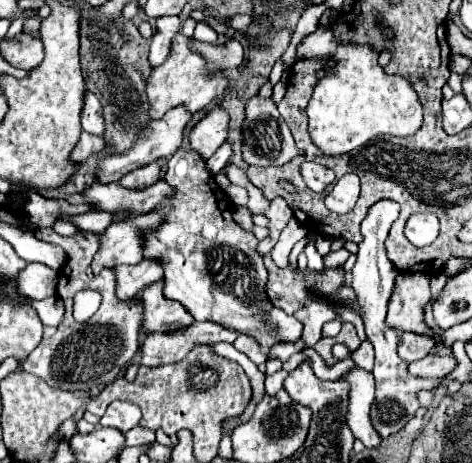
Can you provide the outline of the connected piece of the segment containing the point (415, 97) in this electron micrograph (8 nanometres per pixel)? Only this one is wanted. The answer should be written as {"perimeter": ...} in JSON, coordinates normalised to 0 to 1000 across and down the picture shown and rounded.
{"perimeter":[[[676,56],[663,73],[650,73],[633,104],[629,104],[629,125],[646,130],[646,125],[667,125],[667,130],[684,130],[684,134],[706,134],[701,143],[689,147],[689,164],[672,177],[663,207],[655,216],[650,229],[650,251],[655,251],[655,289],[659,302],[689,328],[701,337],[714,333],[731,333],[744,328],[761,315],[773,315],[784,305],[809,298],[816,289],[824,294],[871,294],[879,289],[892,268],[896,268],[896,225],[888,216],[888,203],[879,199],[875,181],[854,168],[854,164],[824,164],[816,160],[811,143],[803,143],[803,112],[794,104],[786,104],[782,95],[756,95],[756,91],[722,91],[706,60],[697,56]]]}

